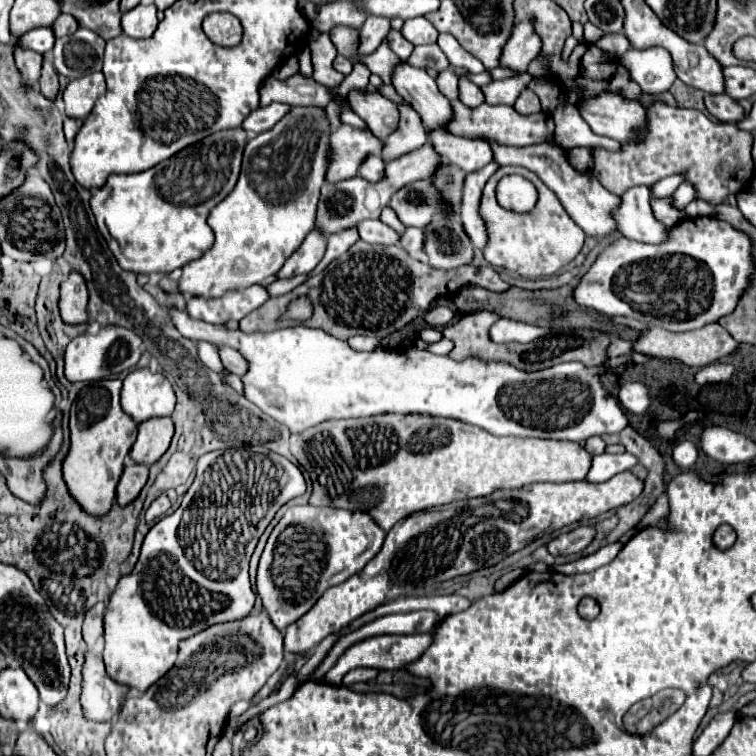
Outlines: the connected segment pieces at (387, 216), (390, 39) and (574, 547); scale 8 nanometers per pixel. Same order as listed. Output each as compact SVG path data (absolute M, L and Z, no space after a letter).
M385 207L383 209L383 213L381 213L381 217L379 217L385 225L389 225L389 227L393 227L397 233L403 233L405 231L405 225L399 221L399 217L395 215L395 211L391 209L391 207Z
M391 31L387 35L387 43L389 43L389 49L403 61L407 61L409 55L413 53L413 45L409 41L399 41L399 33L395 33L395 31Z
M577 527L569 533L559 535L557 539L549 541L547 549L551 555L573 555L583 551L591 541L593 541L595 531L591 527Z

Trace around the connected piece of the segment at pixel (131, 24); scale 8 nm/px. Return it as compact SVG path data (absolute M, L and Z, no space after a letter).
M137 5L135 9L127 11L121 19L121 27L125 35L133 39L147 39L157 29L157 7L155 5Z

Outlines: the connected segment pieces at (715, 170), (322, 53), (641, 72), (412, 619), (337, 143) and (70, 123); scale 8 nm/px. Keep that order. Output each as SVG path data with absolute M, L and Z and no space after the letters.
M655 103L647 109L649 133L643 143L623 145L621 153L611 153L597 147L593 155L593 175L605 189L619 195L623 189L635 185L651 187L655 175L685 175L685 181L695 187L695 199L703 199L709 205L727 203L729 195L747 189L755 175L755 163L751 157L753 133L737 129L737 125L723 125L705 117L695 109L669 107Z
M321 33L317 41L309 43L313 51L313 79L317 83L323 83L327 87L335 87L343 81L343 73L333 69L333 59L335 59L335 45L329 39L327 33Z
M659 47L645 51L629 49L625 55L619 57L619 61L629 65L633 81L637 81L647 95L659 95L663 91L669 91L669 87L677 79L671 55Z
M411 611L411 613L399 613L399 615L385 615L371 623L365 623L357 631L351 631L329 649L323 663L311 673L311 679L323 679L325 673L337 663L337 659L357 641L365 641L369 637L377 635L411 635L411 633L425 633L437 623L439 615L435 611Z
M341 125L331 133L333 161L329 165L329 183L339 183L359 175L361 163L369 155L381 155L383 141L377 139L369 129L355 129Z
M69 117L65 119L65 139L67 139L69 147L73 147L73 139L75 139L77 131L81 129L81 125L83 125L81 119L69 119Z

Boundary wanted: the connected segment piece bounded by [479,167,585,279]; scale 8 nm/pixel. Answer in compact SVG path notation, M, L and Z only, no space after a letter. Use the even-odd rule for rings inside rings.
M499 167L489 177L481 195L479 215L487 227L487 245L483 249L483 257L491 265L515 271L523 279L539 279L539 277L555 275L561 267L565 267L569 261L575 259L575 255L581 251L585 241L583 229L579 229L579 225L567 215L567 211L563 209L555 193L551 193L551 189L547 189L547 185L539 181L535 173L523 167ZM511 173L523 175L537 187L537 193L539 193L537 205L527 213L513 213L509 209L503 209L495 199L495 187L499 177L511 175Z

